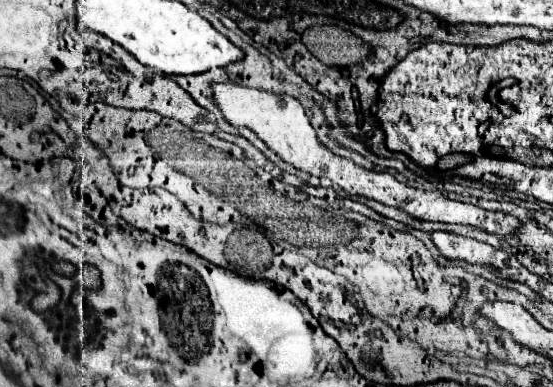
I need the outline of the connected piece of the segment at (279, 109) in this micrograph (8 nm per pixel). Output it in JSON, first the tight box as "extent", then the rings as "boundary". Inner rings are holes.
{"extent":[213,83,519,235],"boundary":[[[215,83],[213,85],[213,97],[215,97],[223,117],[231,125],[245,125],[245,127],[253,129],[283,161],[287,161],[289,165],[293,165],[293,167],[297,167],[305,173],[311,173],[313,177],[325,177],[325,179],[333,181],[335,185],[339,185],[349,195],[363,195],[363,197],[381,201],[381,203],[391,205],[391,207],[401,207],[417,219],[467,223],[467,225],[475,225],[475,227],[481,227],[489,233],[499,233],[499,235],[507,235],[519,225],[519,221],[515,217],[507,215],[507,213],[485,211],[477,205],[453,201],[453,199],[445,197],[439,189],[433,189],[433,191],[413,189],[405,183],[399,183],[389,173],[375,173],[375,171],[359,167],[351,159],[335,155],[331,149],[327,149],[317,139],[315,129],[311,127],[309,119],[305,117],[303,105],[291,95],[275,95],[275,93],[259,91],[259,89],[247,89],[247,87],[237,87],[237,85]]]}

